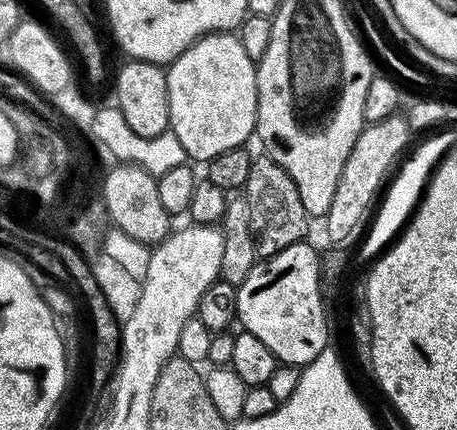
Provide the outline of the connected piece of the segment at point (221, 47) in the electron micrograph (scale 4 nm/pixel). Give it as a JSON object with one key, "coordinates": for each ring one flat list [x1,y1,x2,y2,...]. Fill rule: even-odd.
{"coordinates":[[232,31,207,33,167,66,170,132,178,135,193,162,207,163,222,155,222,151,241,148,244,140,255,134,256,66]]}

